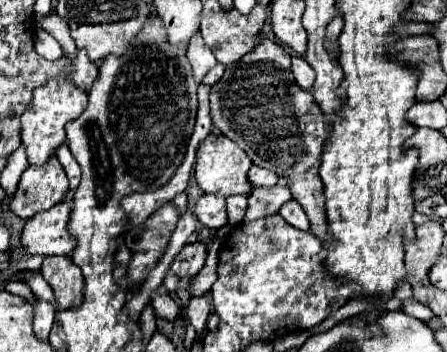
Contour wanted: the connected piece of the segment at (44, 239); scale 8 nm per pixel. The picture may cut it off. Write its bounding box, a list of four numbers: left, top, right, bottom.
[21,205,75,255]

